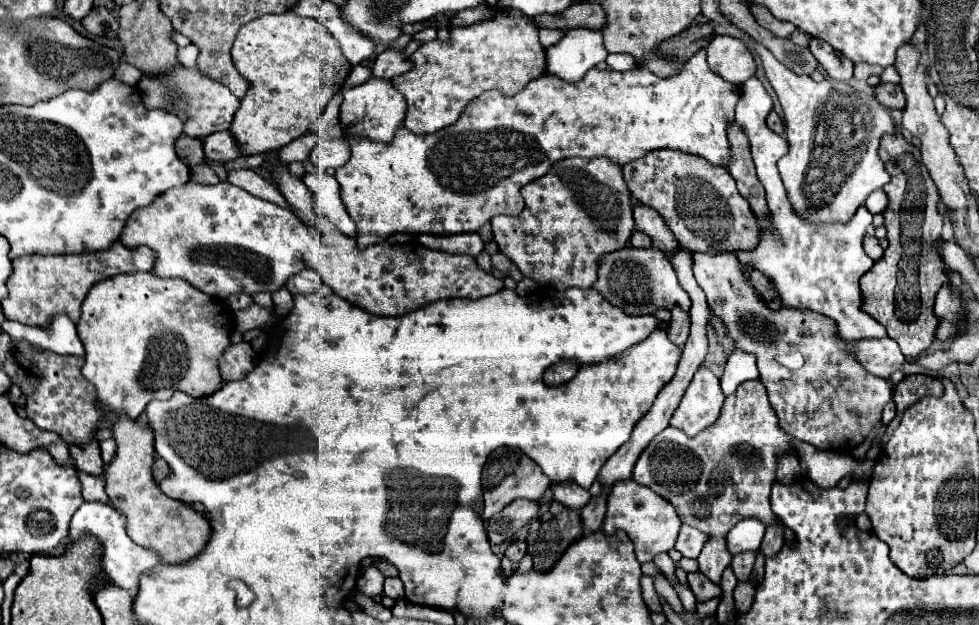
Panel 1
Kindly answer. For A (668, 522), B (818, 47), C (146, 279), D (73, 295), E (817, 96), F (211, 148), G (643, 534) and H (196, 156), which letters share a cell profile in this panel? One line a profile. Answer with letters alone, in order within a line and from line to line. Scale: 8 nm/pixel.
A G
B
C
D
E
F
H

